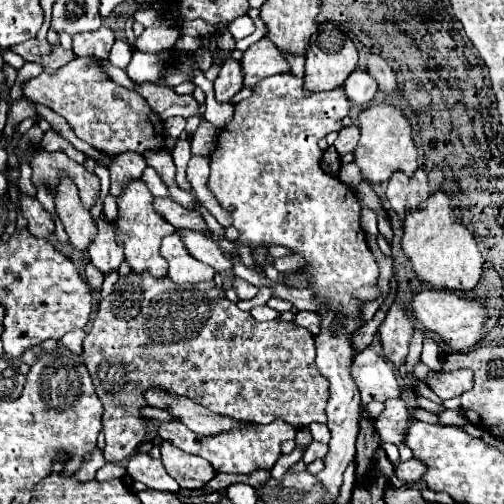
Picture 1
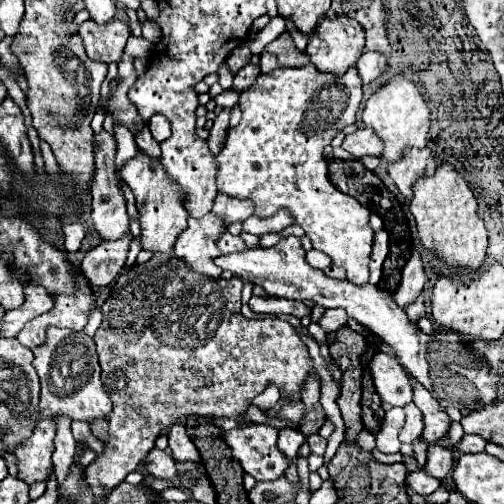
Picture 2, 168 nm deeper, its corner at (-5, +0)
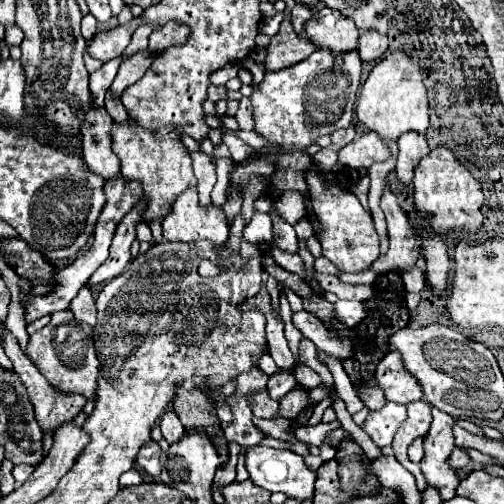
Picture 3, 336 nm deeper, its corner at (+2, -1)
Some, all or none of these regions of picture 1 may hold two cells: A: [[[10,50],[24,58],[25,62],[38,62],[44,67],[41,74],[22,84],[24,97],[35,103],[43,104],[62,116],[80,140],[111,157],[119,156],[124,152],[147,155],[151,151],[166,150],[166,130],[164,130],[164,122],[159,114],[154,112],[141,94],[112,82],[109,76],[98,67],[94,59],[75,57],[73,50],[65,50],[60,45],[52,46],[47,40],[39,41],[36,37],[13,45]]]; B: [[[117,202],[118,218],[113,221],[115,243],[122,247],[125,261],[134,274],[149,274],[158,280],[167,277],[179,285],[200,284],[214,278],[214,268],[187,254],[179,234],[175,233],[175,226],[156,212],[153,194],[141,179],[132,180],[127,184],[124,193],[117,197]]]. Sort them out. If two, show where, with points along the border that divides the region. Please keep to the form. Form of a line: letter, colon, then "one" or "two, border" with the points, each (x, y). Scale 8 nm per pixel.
A: two, border (74, 56), (53, 72), (44, 71)
B: two, border (174, 233), (170, 233), (159, 247), (159, 254), (168, 267), (167, 276)

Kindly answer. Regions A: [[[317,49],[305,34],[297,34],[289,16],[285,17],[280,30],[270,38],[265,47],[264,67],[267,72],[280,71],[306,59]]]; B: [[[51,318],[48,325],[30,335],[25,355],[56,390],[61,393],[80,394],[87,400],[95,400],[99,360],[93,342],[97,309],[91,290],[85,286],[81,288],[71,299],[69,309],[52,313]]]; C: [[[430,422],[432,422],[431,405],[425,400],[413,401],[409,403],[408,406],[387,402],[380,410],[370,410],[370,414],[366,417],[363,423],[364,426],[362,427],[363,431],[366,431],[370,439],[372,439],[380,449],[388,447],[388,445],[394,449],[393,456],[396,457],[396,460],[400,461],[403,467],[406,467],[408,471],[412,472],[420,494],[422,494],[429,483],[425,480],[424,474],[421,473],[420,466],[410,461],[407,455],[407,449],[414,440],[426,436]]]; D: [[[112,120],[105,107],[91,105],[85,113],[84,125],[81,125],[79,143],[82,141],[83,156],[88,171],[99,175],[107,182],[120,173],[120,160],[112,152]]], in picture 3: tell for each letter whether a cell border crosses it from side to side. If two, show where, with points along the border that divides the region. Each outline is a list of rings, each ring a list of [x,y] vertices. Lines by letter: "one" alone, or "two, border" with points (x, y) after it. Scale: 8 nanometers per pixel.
A: one
B: two, border (68, 310), (78, 320), (85, 322), (92, 328)
C: two, border (407, 406), (405, 419), (396, 429), (391, 446)
D: one

